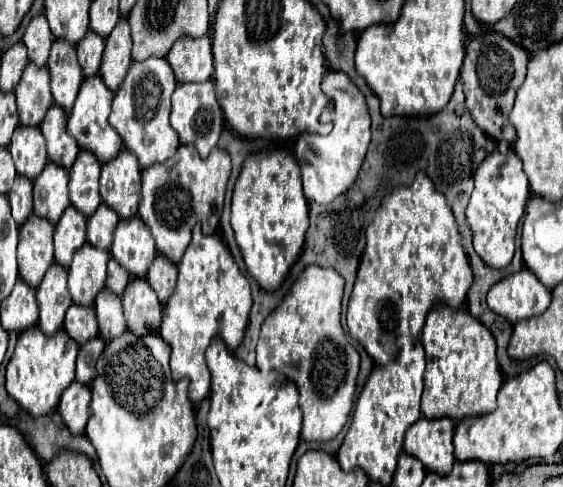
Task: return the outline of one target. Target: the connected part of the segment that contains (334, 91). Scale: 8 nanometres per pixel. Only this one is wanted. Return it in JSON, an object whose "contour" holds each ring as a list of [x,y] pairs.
{"contour":[[[329,72],[321,84],[321,90],[335,102],[333,110],[329,114],[329,120],[333,122],[333,130],[327,136],[319,134],[301,134],[295,148],[295,158],[303,172],[303,188],[309,202],[317,204],[331,204],[337,196],[345,194],[365,160],[369,142],[371,142],[371,118],[365,104],[365,96],[359,92],[359,88],[349,80],[343,72]]]}

